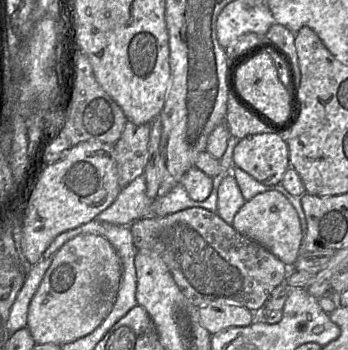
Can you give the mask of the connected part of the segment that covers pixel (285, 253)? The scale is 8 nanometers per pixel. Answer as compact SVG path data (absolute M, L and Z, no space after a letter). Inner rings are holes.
M278 191L259 193L246 201L236 213L232 227L264 246L288 267L293 266L301 253L303 234L298 214L287 198Z

